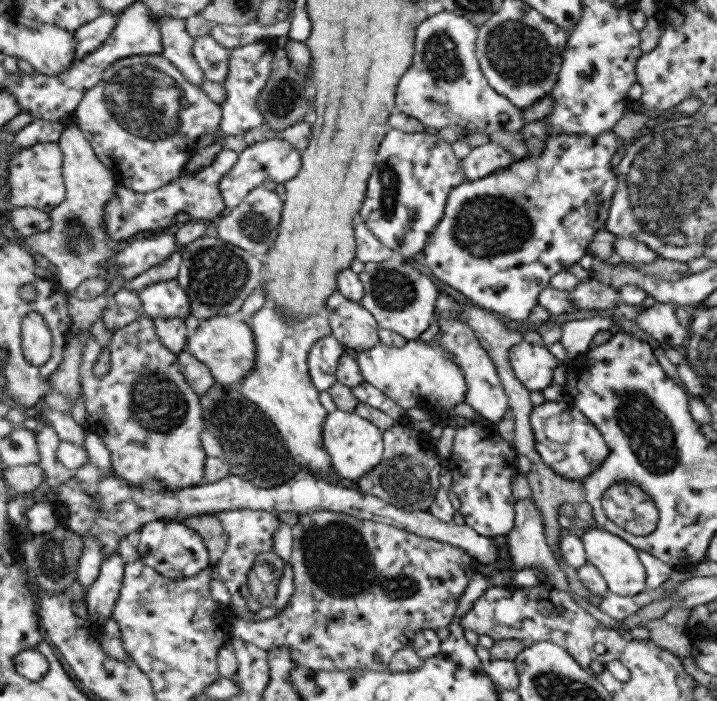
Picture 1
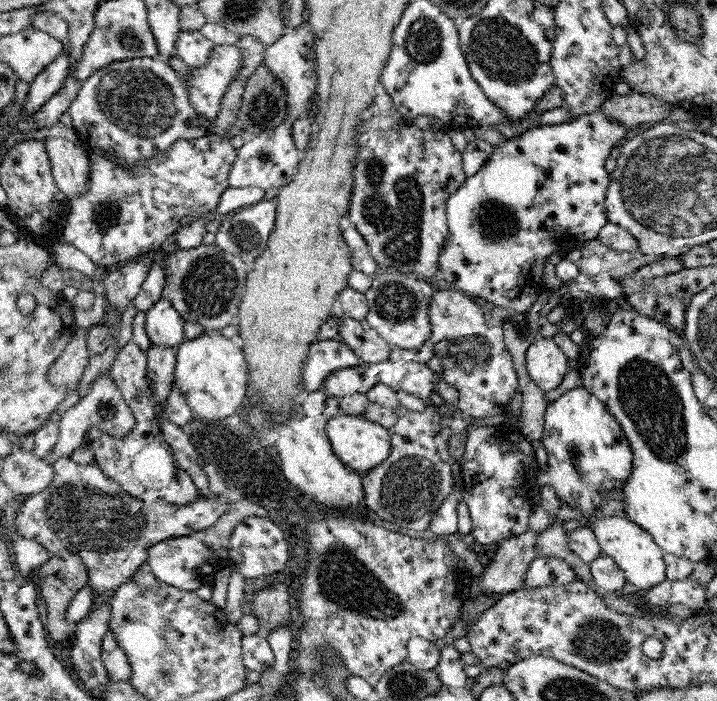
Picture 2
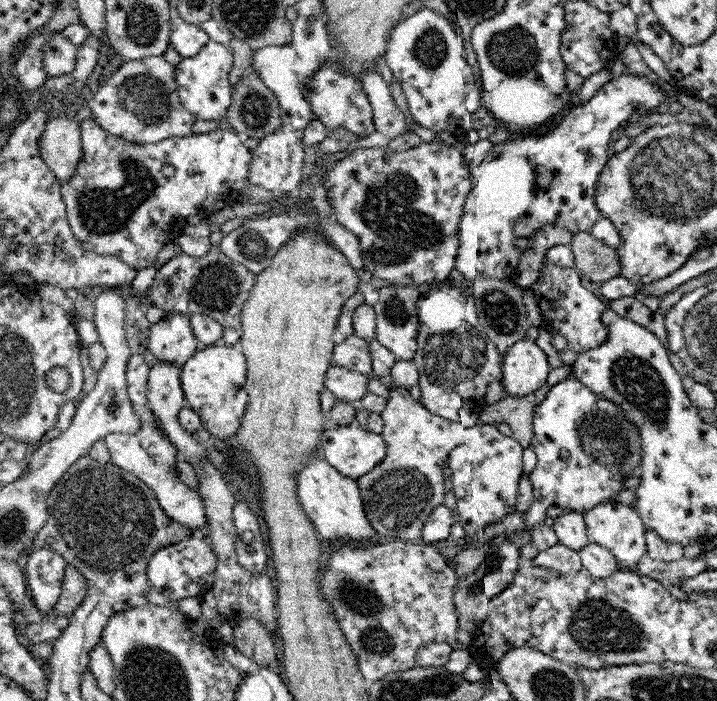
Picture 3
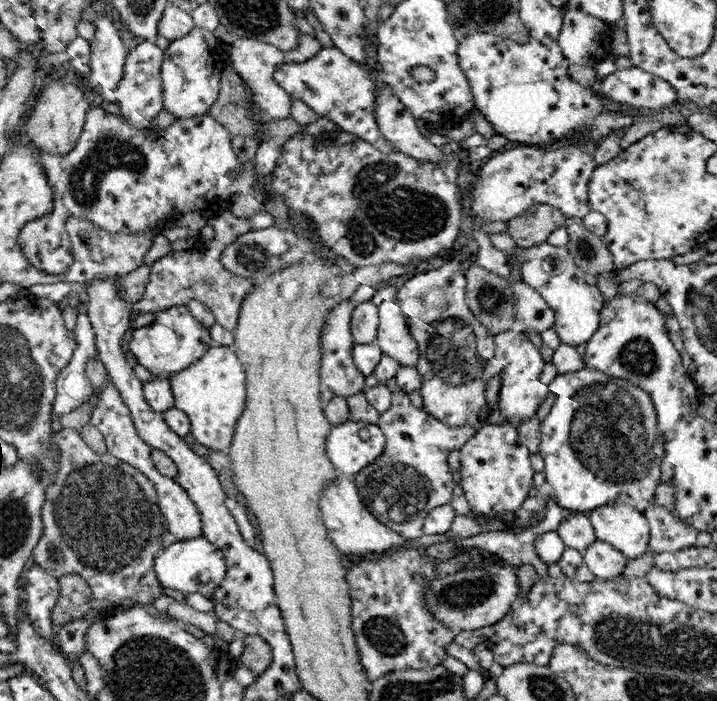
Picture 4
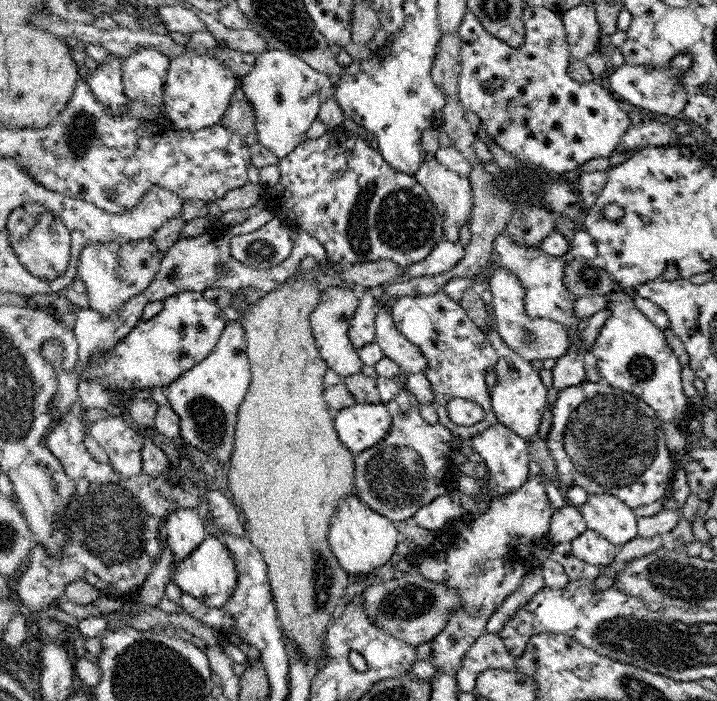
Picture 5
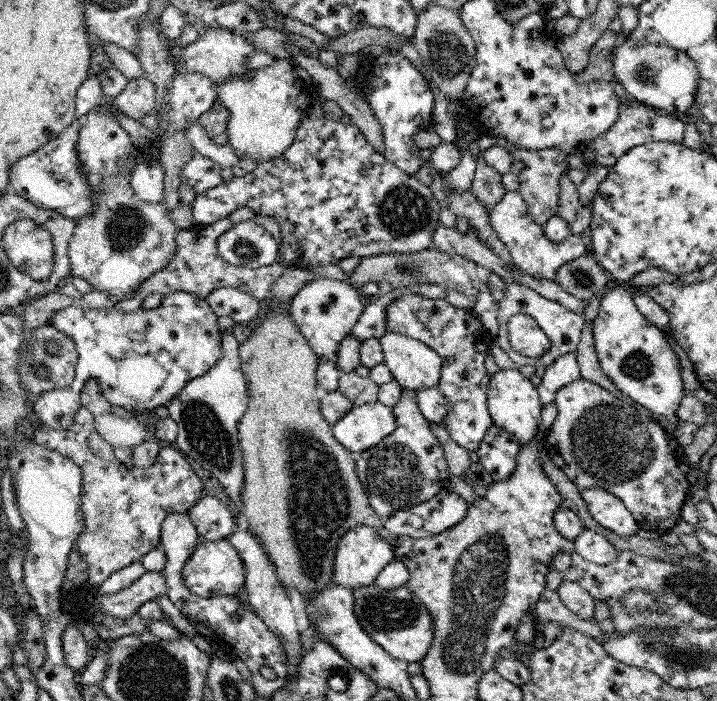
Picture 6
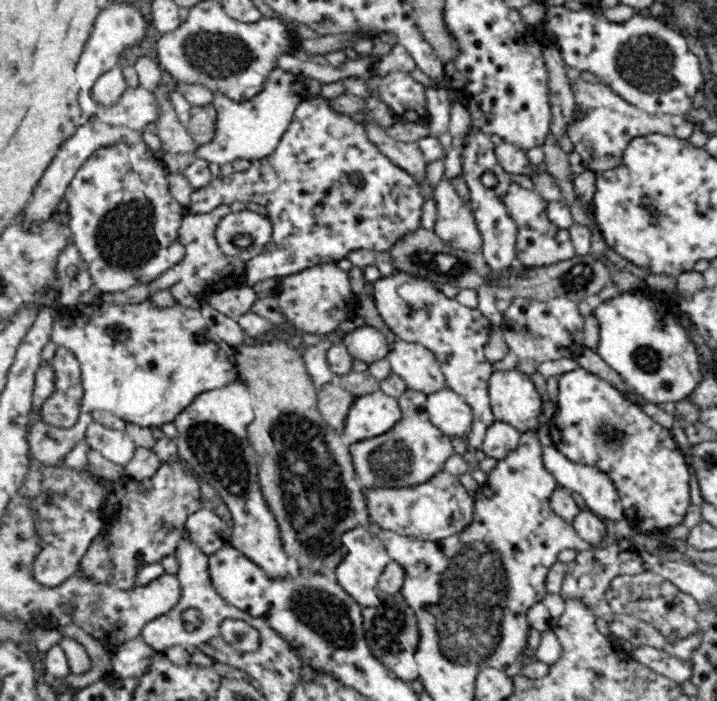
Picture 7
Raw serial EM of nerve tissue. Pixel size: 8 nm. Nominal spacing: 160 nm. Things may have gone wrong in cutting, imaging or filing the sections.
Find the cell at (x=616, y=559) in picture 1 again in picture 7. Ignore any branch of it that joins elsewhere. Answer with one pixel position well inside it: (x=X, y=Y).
(x=599, y=493)

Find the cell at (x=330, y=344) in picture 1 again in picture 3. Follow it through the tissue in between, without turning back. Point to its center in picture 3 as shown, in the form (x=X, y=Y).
(x=355, y=353)

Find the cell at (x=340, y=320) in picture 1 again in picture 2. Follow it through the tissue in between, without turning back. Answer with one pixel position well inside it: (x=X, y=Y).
(x=357, y=334)

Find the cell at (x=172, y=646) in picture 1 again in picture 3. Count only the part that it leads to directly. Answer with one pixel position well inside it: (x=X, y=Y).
(x=165, y=672)

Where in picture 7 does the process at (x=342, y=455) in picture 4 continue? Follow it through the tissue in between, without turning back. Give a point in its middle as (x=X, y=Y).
(x=370, y=415)

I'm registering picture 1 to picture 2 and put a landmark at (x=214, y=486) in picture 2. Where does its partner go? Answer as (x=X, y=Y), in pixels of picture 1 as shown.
(x=221, y=477)

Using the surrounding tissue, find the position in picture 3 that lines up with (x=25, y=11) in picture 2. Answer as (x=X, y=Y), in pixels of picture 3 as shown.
(x=40, y=11)

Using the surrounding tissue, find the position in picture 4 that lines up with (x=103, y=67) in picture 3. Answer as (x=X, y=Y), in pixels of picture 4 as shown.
(x=102, y=57)

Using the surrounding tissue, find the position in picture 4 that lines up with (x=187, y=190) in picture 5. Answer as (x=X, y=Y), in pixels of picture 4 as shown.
(x=177, y=201)

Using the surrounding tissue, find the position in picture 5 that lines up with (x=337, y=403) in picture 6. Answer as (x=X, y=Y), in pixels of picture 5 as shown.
(x=340, y=396)

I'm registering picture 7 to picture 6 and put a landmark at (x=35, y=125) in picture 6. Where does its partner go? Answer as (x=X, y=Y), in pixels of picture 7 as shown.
(x=40, y=133)

